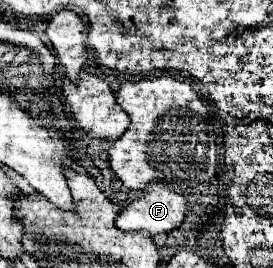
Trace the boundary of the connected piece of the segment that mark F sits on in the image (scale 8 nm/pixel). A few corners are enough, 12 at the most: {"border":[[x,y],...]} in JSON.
{"border":[[162,184],[130,202],[116,226],[150,236],[184,220],[186,198]]}

